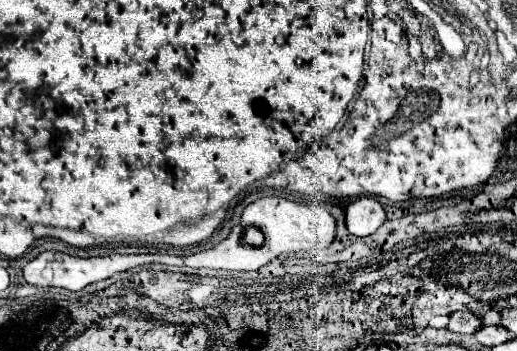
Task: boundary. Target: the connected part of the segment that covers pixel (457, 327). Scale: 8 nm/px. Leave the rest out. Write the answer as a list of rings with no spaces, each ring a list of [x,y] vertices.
[[[464,309],[451,314],[447,330],[459,332],[459,334],[473,334],[479,326],[481,326],[481,320],[475,314],[471,314],[469,310]]]

